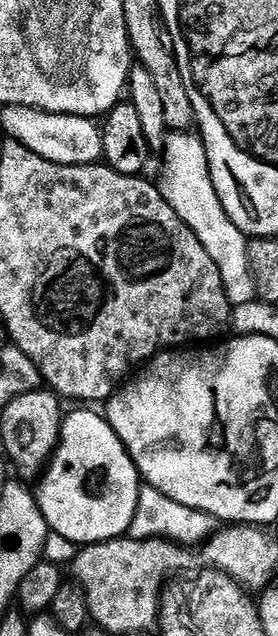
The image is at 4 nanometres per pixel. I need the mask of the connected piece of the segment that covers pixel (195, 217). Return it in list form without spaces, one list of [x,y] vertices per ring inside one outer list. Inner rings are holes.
[[[172,134],[164,144],[164,184],[162,191],[169,206],[194,230],[198,242],[206,246],[206,254],[214,258],[222,274],[224,293],[232,305],[245,304],[257,299],[252,273],[248,269],[249,237],[226,214],[218,194],[214,190],[212,175],[208,169],[208,155],[204,141],[196,134]]]

